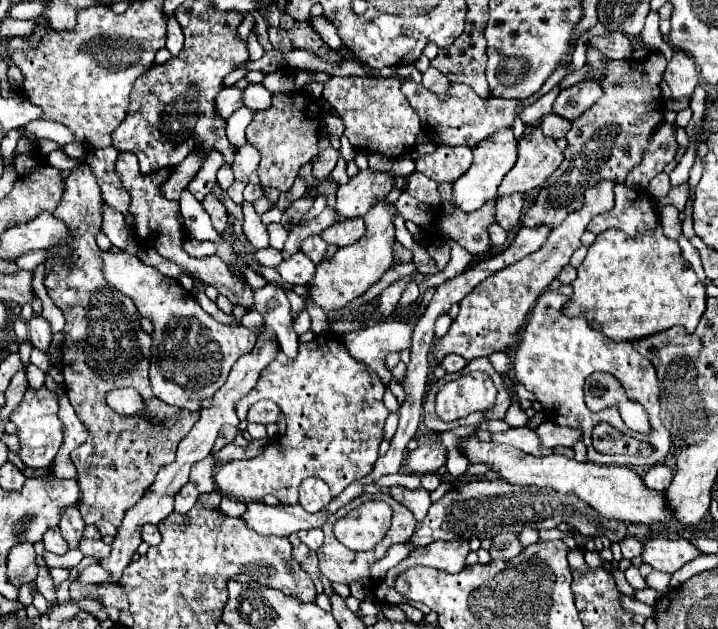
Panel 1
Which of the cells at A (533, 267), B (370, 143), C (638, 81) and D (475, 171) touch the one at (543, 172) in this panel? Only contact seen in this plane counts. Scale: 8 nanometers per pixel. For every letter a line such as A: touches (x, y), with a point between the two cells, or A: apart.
A: apart
B: apart
C: touches (554, 171)
D: touches (510, 169)

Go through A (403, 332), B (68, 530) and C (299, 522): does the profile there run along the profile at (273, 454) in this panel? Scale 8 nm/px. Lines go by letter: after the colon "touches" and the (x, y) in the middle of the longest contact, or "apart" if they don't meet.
A: touches (362, 362)
B: apart
C: touches (287, 504)

